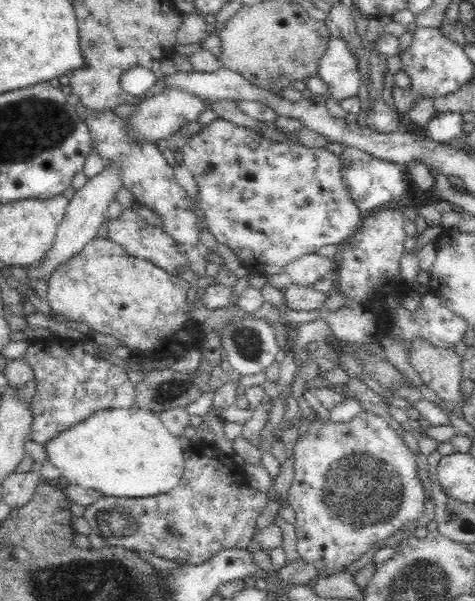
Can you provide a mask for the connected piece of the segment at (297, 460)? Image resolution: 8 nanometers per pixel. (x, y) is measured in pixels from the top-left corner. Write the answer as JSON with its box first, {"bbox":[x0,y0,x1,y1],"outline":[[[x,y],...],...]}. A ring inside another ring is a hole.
{"bbox":[288,410,425,579],"outline":[[[359,410],[359,412],[347,422],[335,422],[329,418],[322,421],[317,416],[313,416],[311,424],[304,435],[297,436],[297,442],[293,450],[293,481],[288,492],[288,503],[296,514],[296,550],[299,558],[305,563],[315,563],[317,567],[316,579],[319,577],[330,577],[331,575],[345,571],[346,567],[359,560],[366,552],[369,552],[375,544],[381,546],[389,536],[400,530],[405,522],[418,520],[423,516],[425,510],[425,489],[421,485],[421,479],[417,473],[417,462],[414,452],[409,450],[407,444],[403,442],[397,434],[398,431],[389,426],[383,417],[377,416],[369,411]]]}

